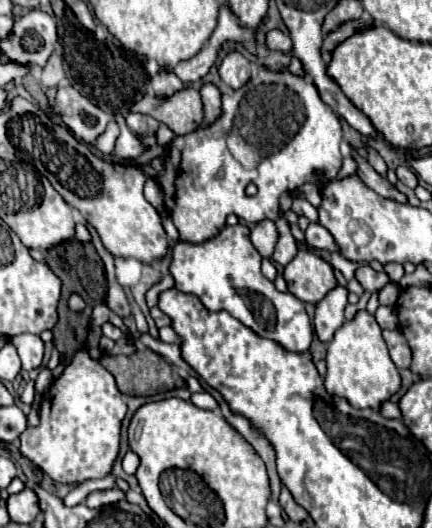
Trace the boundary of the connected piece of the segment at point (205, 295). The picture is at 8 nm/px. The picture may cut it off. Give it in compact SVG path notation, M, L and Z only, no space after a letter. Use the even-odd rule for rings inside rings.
M237 224L225 226L217 236L201 244L177 240L169 264L175 288L197 296L211 312L229 312L233 318L259 332L259 336L271 338L283 344L287 350L303 352L313 342L313 326L305 312L305 306L293 294L277 292L273 282L261 274L263 256L251 244L249 232L249 226Z

